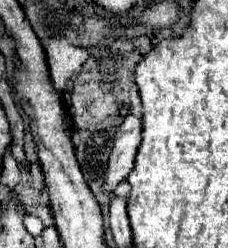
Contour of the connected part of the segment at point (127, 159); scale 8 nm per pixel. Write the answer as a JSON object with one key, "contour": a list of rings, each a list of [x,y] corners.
{"contour":[[[129,112],[117,130],[117,138],[109,156],[109,166],[103,182],[103,192],[111,194],[119,182],[123,182],[135,164],[135,154],[141,140],[141,118]]]}

